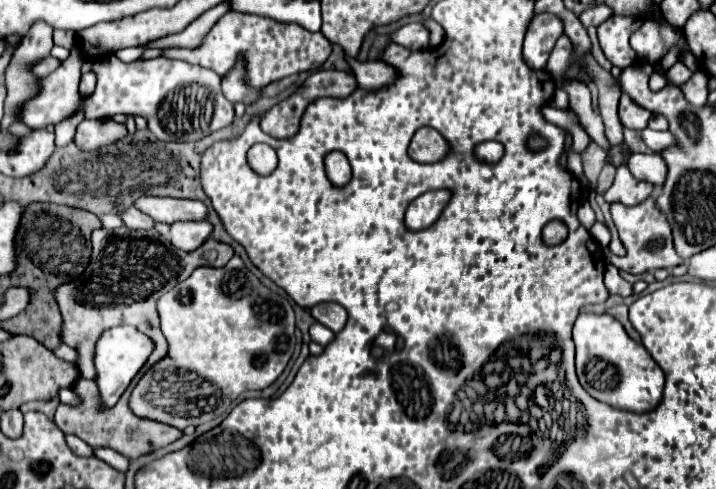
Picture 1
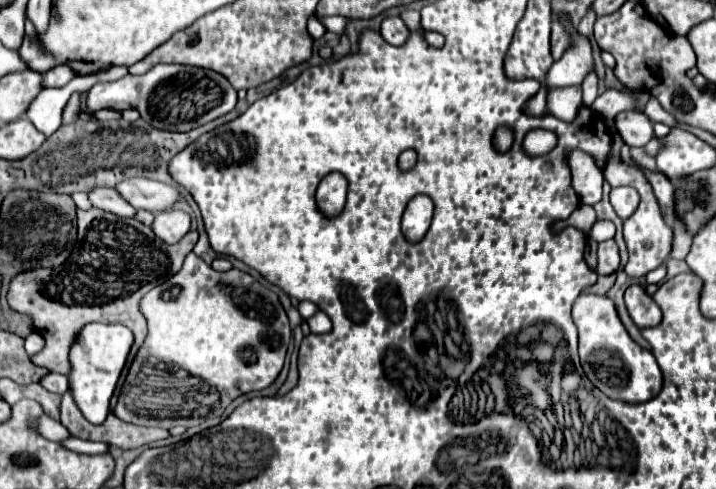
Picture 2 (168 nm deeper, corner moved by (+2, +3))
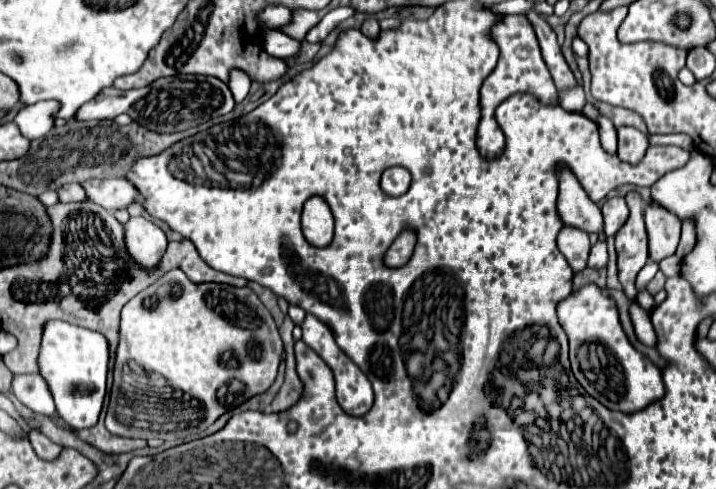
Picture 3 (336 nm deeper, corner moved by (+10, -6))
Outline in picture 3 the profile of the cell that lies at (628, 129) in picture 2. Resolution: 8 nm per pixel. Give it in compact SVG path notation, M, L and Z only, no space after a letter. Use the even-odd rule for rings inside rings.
M620 126L616 130L618 130L618 158L630 164L640 162L642 156L646 154L646 148L650 146L648 136L632 126Z

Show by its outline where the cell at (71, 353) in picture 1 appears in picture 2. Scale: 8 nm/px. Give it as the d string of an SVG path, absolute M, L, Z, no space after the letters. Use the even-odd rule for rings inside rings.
M30 333L30 335L24 339L24 347L26 347L26 353L28 353L28 355L38 353L38 351L42 349L42 345L44 345L44 339L42 339L38 333Z

